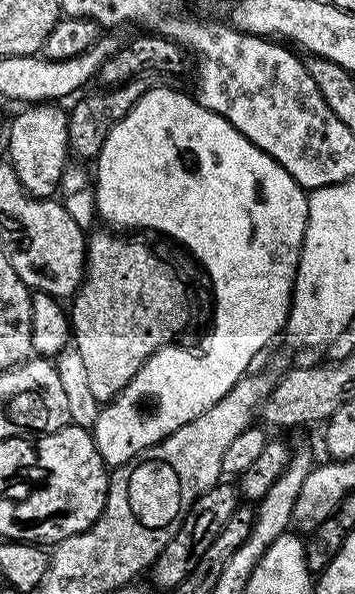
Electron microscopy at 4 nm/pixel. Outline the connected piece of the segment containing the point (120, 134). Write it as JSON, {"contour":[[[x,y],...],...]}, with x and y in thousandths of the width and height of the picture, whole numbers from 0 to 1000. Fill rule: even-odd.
{"contour":[[[479,143],[434,146],[417,157],[406,157],[406,163],[394,163],[394,170],[383,170],[383,177],[372,177],[361,197],[341,200],[304,224],[304,231],[293,237],[293,251],[282,251],[270,269],[276,295],[270,288],[270,313],[262,322],[268,320],[265,328],[276,333],[279,359],[304,374],[324,375],[324,379],[310,379],[332,386],[355,386],[344,382],[425,382],[434,389],[459,389],[462,394],[504,402],[569,441],[569,449],[592,461],[592,476],[603,481],[603,552],[592,557],[592,579],[583,581],[580,591],[563,593],[561,598],[546,591],[530,593],[527,598],[468,598],[465,589],[425,598],[423,606],[394,621],[394,628],[383,628],[383,635],[372,635],[372,641],[361,641],[355,653],[279,690],[276,707],[259,722],[259,731],[282,769],[310,790],[392,771],[428,749],[439,749],[454,739],[470,739],[485,727],[507,722],[507,715],[530,715],[530,709],[541,709],[552,702],[563,702],[563,695],[597,689],[597,682],[608,682],[608,675],[628,672],[654,655],[654,648],[676,643],[685,631],[704,625],[704,609],[718,594],[746,591],[763,582],[758,577],[769,574],[772,562],[803,552],[806,537],[817,530],[817,502],[828,492],[828,468],[839,458],[839,441],[868,372],[865,323],[763,261],[744,258],[710,237],[690,234],[645,204],[597,190],[572,173],[558,172],[544,158],[521,160],[513,153],[487,153],[485,146]]]}

